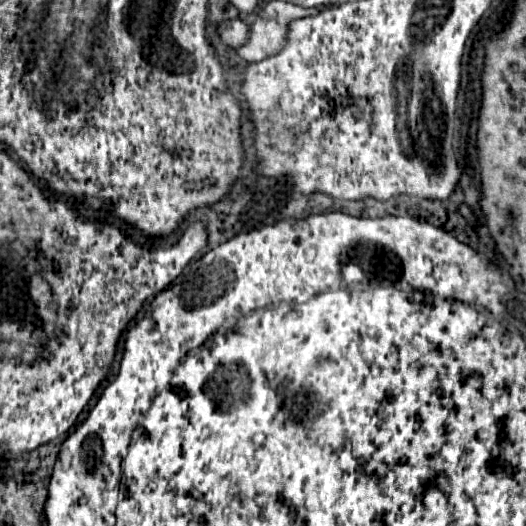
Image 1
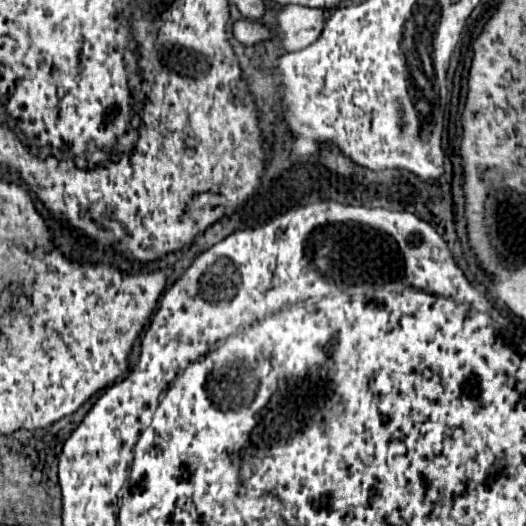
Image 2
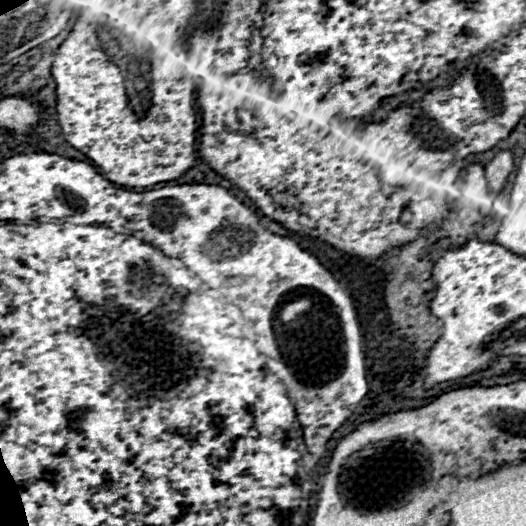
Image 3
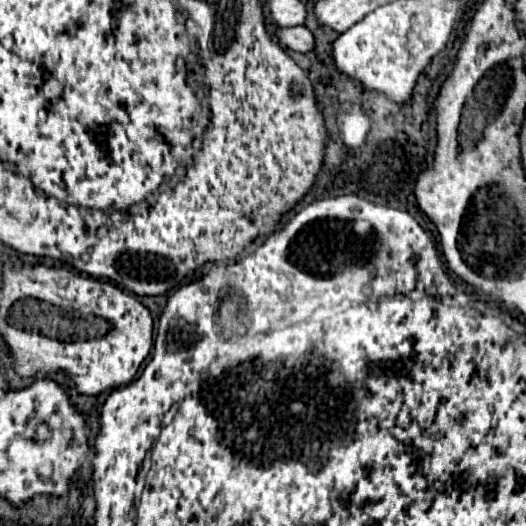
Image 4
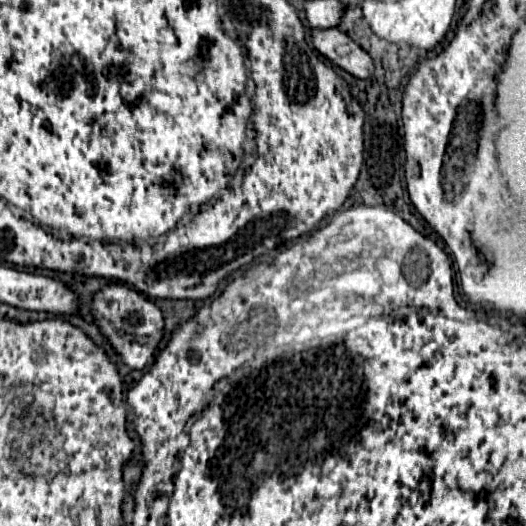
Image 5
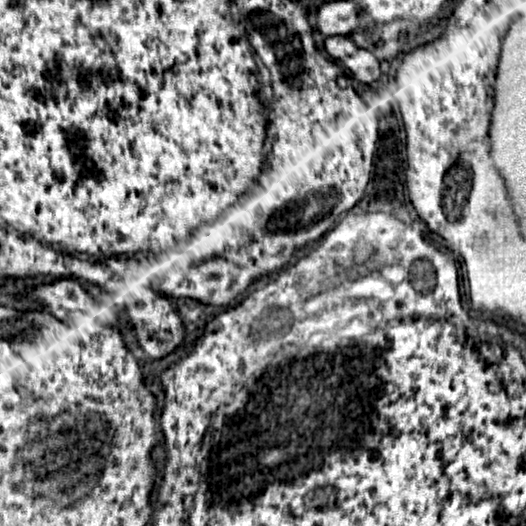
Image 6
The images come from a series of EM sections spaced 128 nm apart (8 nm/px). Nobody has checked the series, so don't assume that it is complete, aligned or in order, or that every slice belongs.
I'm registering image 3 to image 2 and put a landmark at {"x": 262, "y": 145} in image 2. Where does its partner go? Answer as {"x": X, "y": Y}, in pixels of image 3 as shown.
{"x": 378, "y": 222}

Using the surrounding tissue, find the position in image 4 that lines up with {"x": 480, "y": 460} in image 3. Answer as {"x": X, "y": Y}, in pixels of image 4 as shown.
{"x": 521, "y": 135}

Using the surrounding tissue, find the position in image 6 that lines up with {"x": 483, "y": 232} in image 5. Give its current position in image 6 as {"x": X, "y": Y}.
{"x": 488, "y": 229}

